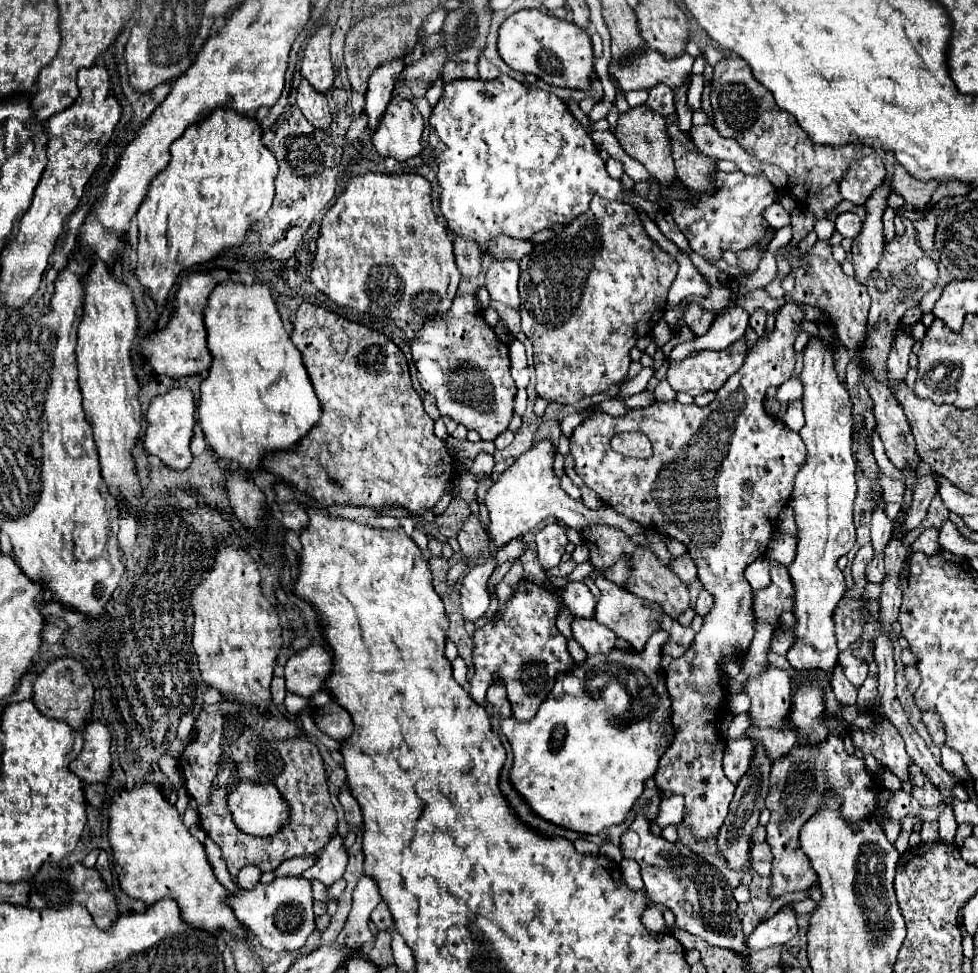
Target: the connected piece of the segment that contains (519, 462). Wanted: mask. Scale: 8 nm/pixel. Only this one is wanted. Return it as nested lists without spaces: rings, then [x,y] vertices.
[[[541,439],[541,441],[533,443],[533,447],[529,451],[521,453],[515,459],[515,463],[499,475],[497,483],[491,485],[491,489],[487,491],[487,497],[485,497],[485,505],[487,505],[489,517],[491,517],[489,533],[491,533],[495,547],[503,547],[511,539],[531,533],[541,521],[545,521],[549,517],[555,517],[557,521],[563,521],[565,525],[569,525],[577,531],[585,529],[587,525],[609,525],[609,527],[625,531],[627,535],[645,533],[645,529],[639,527],[639,523],[629,523],[627,517],[623,517],[611,509],[593,511],[593,509],[585,507],[581,501],[573,501],[561,489],[561,485],[559,485],[561,479],[555,475],[553,463],[555,463],[555,447],[549,439]]]

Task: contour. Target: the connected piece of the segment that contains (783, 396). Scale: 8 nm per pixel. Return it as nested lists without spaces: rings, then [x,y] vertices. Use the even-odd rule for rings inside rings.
[[[793,377],[793,379],[785,381],[783,385],[779,385],[779,389],[777,389],[777,401],[783,405],[783,403],[789,403],[789,401],[793,401],[793,399],[801,399],[801,395],[803,395],[801,391],[803,391],[803,389],[801,389],[799,379]]]

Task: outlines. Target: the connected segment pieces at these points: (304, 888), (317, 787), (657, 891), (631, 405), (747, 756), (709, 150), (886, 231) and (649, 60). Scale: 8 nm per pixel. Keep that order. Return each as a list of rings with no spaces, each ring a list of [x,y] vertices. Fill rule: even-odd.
[[[277,877],[269,885],[259,883],[251,891],[239,891],[237,895],[231,895],[229,905],[233,907],[237,919],[261,941],[263,947],[271,951],[301,949],[315,931],[311,883],[303,877]]]
[[[221,701],[201,709],[199,719],[195,721],[195,731],[197,737],[193,737],[179,759],[185,789],[197,801],[201,827],[221,847],[233,879],[247,865],[255,865],[261,871],[275,871],[285,859],[309,857],[325,847],[329,837],[337,831],[337,815],[329,799],[323,759],[317,747],[305,739],[295,721],[279,721],[253,707],[235,707],[235,703]],[[243,779],[275,785],[289,805],[289,823],[275,835],[257,837],[235,825],[227,795],[229,789]]]
[[[641,809],[637,811],[629,829],[639,835],[639,847],[633,853],[633,859],[641,865],[647,897],[675,913],[675,927],[689,931],[691,935],[697,935],[711,945],[727,947],[747,957],[743,947],[741,921],[737,917],[737,901],[733,899],[733,891],[723,873],[683,843],[669,843],[661,837],[655,837],[649,831],[649,821]]]
[[[644,390],[641,393],[635,394],[626,400],[623,400],[624,405],[629,409],[643,408],[651,405],[655,401],[653,393],[649,390]]]
[[[741,739],[741,741],[727,741],[727,755],[723,755],[723,771],[727,779],[737,785],[739,779],[747,773],[751,765],[751,741]]]
[[[709,123],[701,125],[701,127],[691,127],[687,137],[691,139],[691,143],[695,145],[695,149],[707,157],[713,159],[727,159],[733,161],[741,173],[745,175],[757,175],[757,177],[767,177],[777,189],[785,189],[787,187],[787,175],[783,175],[783,171],[779,171],[779,167],[771,167],[771,165],[763,165],[759,161],[755,161],[751,155],[747,155],[735,139],[725,139],[717,133],[717,129]]]
[[[891,207],[885,209],[883,213],[883,235],[885,235],[885,243],[893,241],[895,239],[895,227],[893,227],[893,217],[895,217],[895,211]]]
[[[649,49],[629,61],[623,61],[621,65],[611,63],[609,71],[617,77],[623,91],[651,89],[655,81],[665,83],[675,91],[691,77],[693,61],[695,59],[687,53],[669,59],[655,49]]]

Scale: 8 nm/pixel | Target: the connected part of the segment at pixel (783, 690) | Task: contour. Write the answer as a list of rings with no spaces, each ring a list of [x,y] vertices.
[[[769,665],[767,675],[759,675],[741,687],[751,699],[751,727],[785,731],[791,713],[791,679],[785,671]]]

